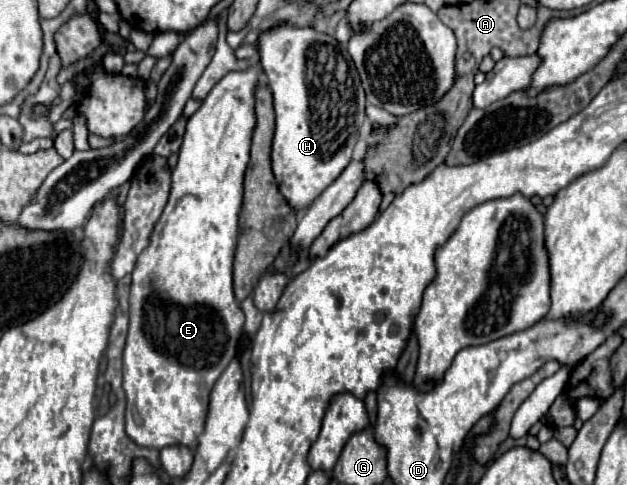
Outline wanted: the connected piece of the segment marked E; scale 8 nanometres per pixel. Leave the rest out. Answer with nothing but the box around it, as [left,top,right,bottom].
[124,67,262,449]

